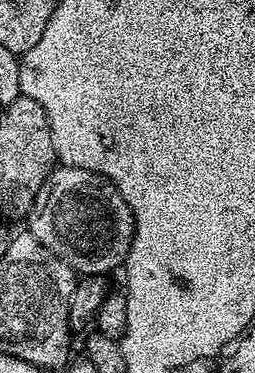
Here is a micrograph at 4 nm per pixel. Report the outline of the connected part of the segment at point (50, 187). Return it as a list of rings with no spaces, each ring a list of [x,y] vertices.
[[[52,168],[31,208],[30,220],[29,235],[83,276],[103,276],[120,267],[135,237],[135,219],[125,198],[111,181],[84,168]]]

